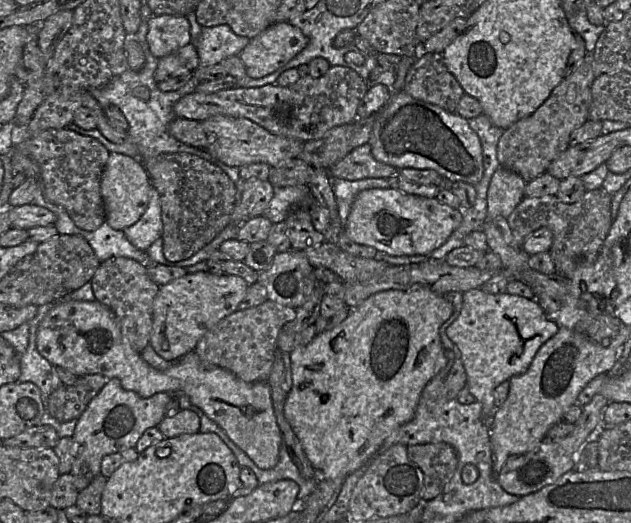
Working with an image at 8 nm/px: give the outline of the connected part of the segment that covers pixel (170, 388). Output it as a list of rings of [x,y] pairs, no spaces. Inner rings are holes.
[[[97,300],[59,302],[40,322],[36,332],[36,348],[55,367],[76,375],[100,374],[118,378],[125,390],[134,391],[142,398],[149,398],[158,392],[171,395],[184,393],[258,468],[267,470],[278,463],[282,435],[267,382],[245,382],[226,369],[205,366],[194,350],[169,368],[158,370],[132,349],[122,336],[113,312]]]

